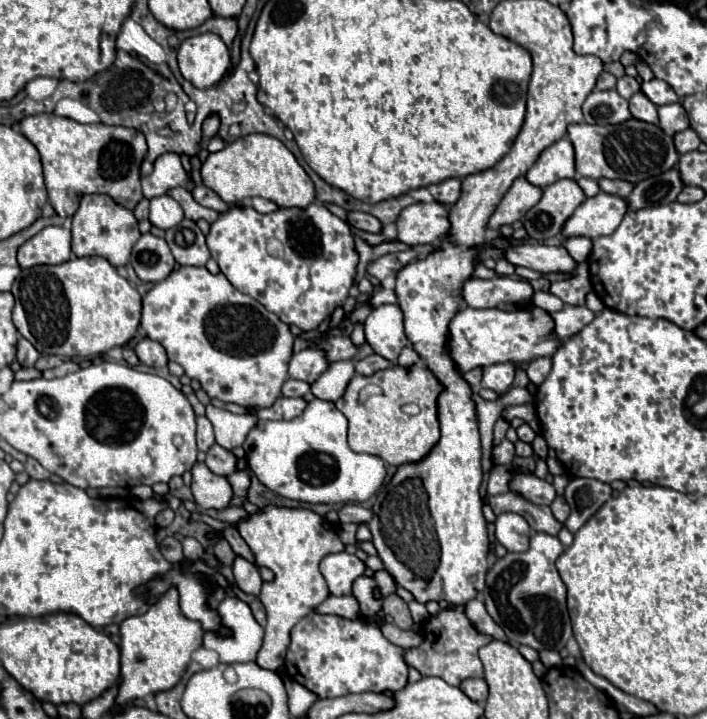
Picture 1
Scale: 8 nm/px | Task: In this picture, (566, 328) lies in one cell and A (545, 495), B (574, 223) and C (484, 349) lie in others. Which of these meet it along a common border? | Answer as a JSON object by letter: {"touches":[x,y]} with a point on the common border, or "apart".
{"A":"apart","B":"apart","C":{"touches":[553,328]}}

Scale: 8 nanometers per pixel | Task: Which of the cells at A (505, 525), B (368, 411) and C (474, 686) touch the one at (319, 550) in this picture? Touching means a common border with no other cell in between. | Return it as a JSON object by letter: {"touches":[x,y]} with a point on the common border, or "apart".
{"A":"apart","B":"apart","C":"apart"}

